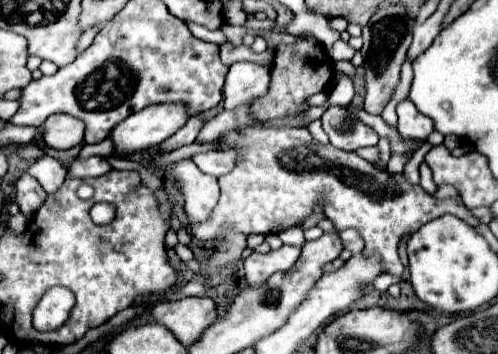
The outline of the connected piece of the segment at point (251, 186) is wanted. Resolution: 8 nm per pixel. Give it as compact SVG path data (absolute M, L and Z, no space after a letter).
M250 124L222 134L216 144L220 152L236 150L236 166L218 180L220 200L208 220L190 222L188 232L196 240L212 240L224 222L244 234L276 234L300 222L300 218L312 210L312 202L324 196L324 212L336 230L358 230L366 242L364 254L378 252L384 272L402 276L404 266L400 258L394 256L402 234L416 232L422 224L448 212L474 228L480 224L480 220L456 198L436 200L420 186L408 184L402 174L390 176L386 170L376 170L354 152L344 152L330 144L322 146L306 128Z

